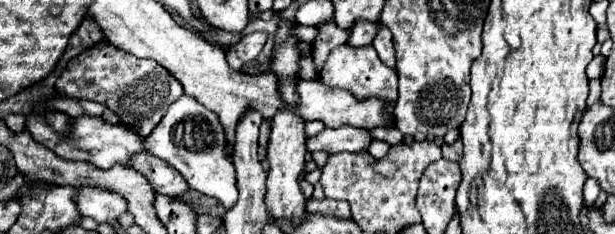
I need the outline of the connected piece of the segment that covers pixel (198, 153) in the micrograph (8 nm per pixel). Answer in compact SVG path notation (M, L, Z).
M186 94L180 96L174 104L170 104L158 128L146 138L146 148L150 154L174 166L192 190L198 190L206 196L214 196L222 202L226 210L230 210L238 202L238 188L236 170L230 156L226 154L226 146L226 130L222 128L218 116L214 116L214 112L194 100L194 96Z

